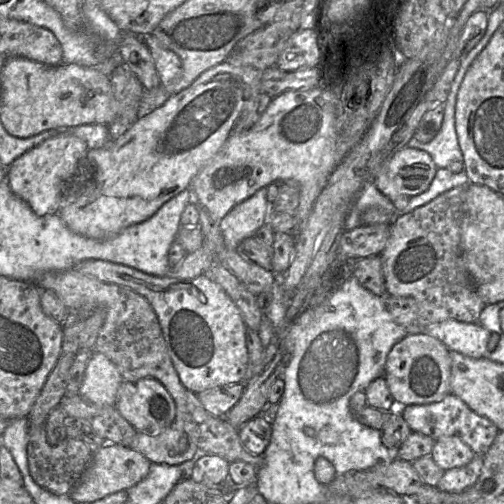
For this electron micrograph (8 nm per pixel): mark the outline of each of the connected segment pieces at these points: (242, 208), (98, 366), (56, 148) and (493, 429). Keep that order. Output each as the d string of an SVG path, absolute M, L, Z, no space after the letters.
M262 187L254 195L232 208L220 222L227 246L239 249L241 242L248 237L255 236L269 216L267 188Z
M93 351L79 387L79 395L97 405L115 405L119 386L123 382L116 365L103 353Z
M62 132L28 150L7 168L6 178L8 179L9 186L12 192L25 201L36 215L46 216L58 214L61 207L62 186L64 182L70 180L79 160L85 156L89 150L84 140L70 132Z
M447 394L443 399L430 404L401 407L401 414L411 431L427 435L435 441L447 436L458 437L466 443L476 455L481 456L487 453L499 432L499 429L493 422L472 411L454 394Z

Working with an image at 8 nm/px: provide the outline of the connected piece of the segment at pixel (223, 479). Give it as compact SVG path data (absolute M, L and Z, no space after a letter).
M201 453L192 463L190 477L207 486L223 486L228 483L229 466L229 462L218 455Z

